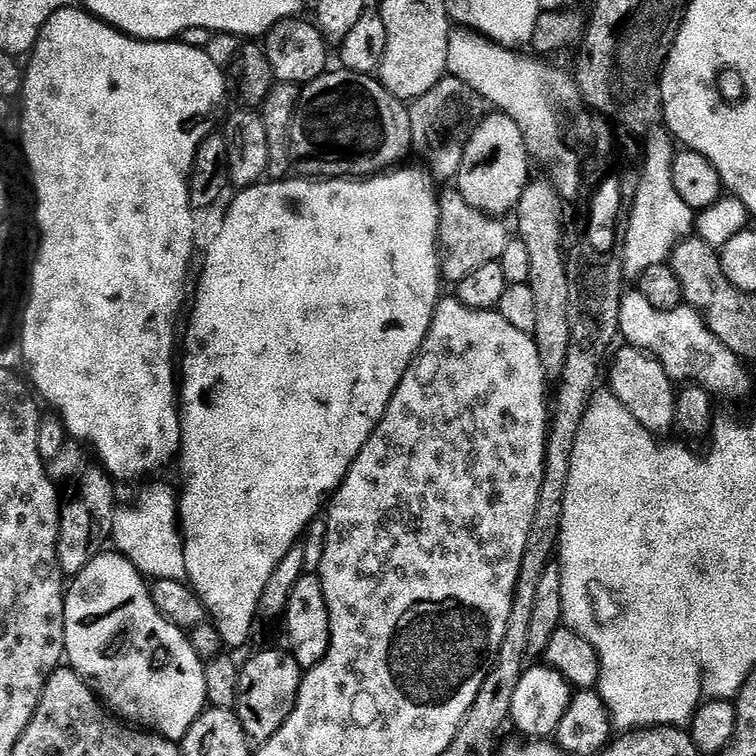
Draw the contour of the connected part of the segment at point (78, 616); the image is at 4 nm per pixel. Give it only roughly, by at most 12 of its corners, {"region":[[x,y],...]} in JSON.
{"region":[[115,550],[75,573],[64,655],[121,721],[183,741],[204,660]]}

